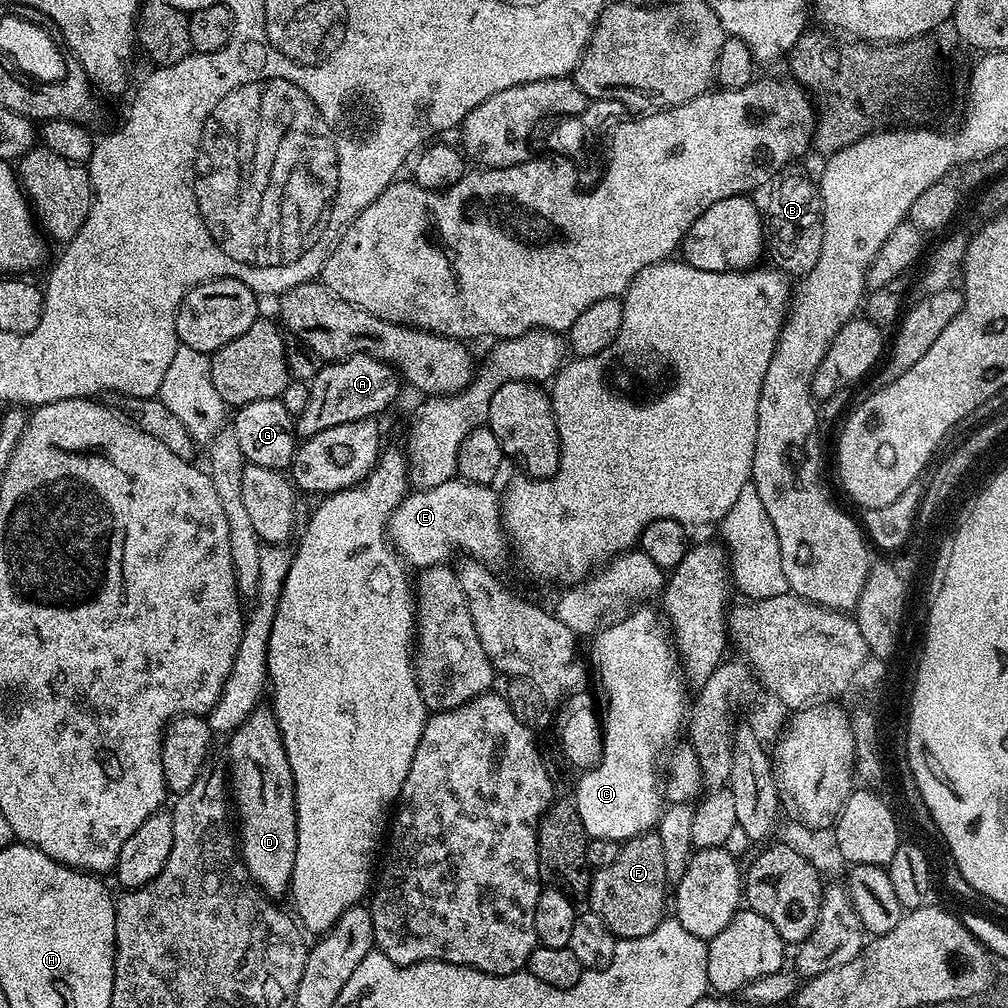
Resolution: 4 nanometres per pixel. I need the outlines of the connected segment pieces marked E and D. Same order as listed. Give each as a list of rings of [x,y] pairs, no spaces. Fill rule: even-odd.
[[[455,478],[433,488],[409,491],[402,503],[393,510],[392,517],[388,520],[388,539],[391,541],[391,547],[395,548],[416,570],[433,568],[436,564],[448,564],[455,552],[464,552],[460,554],[480,560],[483,564],[496,566],[496,563],[507,552],[509,555],[510,541],[504,527],[502,496],[494,489],[495,487],[487,484],[475,484],[469,480]]]
[[[271,707],[255,708],[246,722],[231,733],[229,740],[232,741],[228,744],[226,763],[230,773],[230,796],[238,817],[238,847],[254,883],[268,896],[280,898],[292,886],[298,826],[294,778]]]

